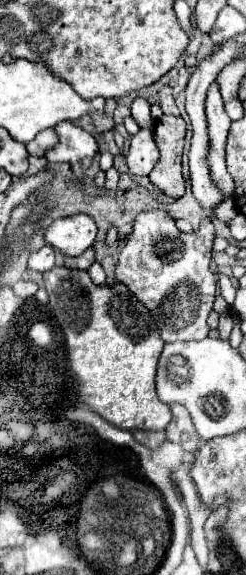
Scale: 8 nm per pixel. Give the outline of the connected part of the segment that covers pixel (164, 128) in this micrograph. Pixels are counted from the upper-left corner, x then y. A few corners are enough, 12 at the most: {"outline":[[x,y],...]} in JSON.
{"outline":[[163,115],[155,123],[159,161],[149,179],[165,195],[185,193],[181,153],[185,123]]}

